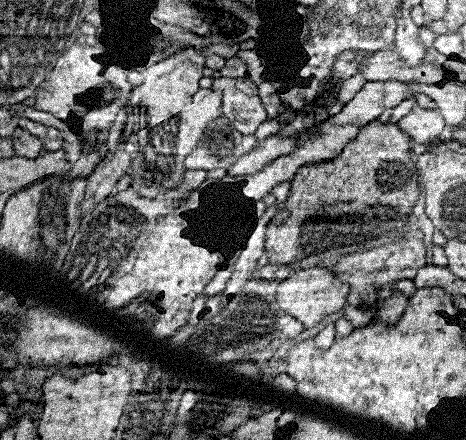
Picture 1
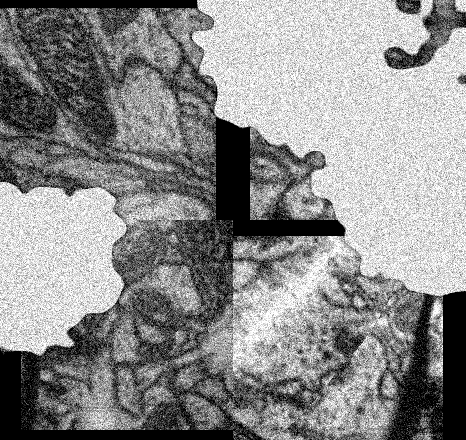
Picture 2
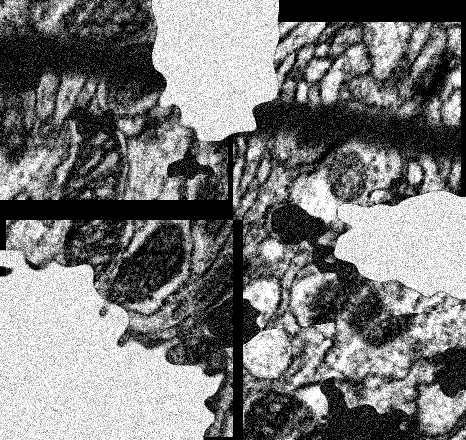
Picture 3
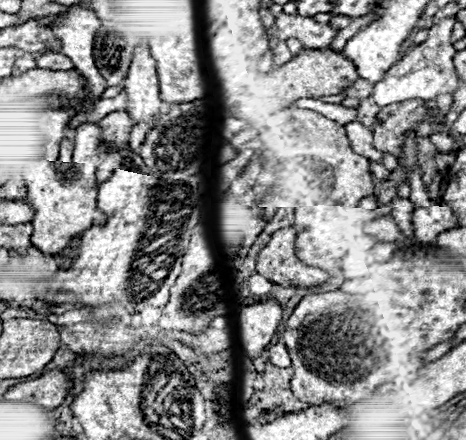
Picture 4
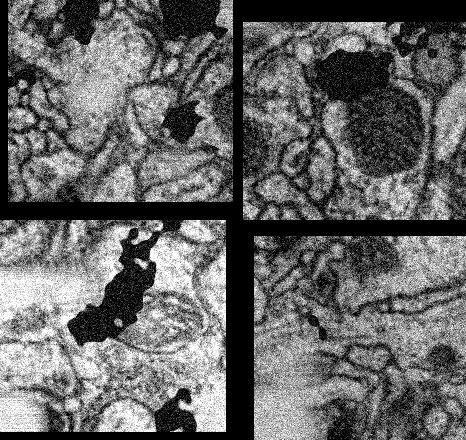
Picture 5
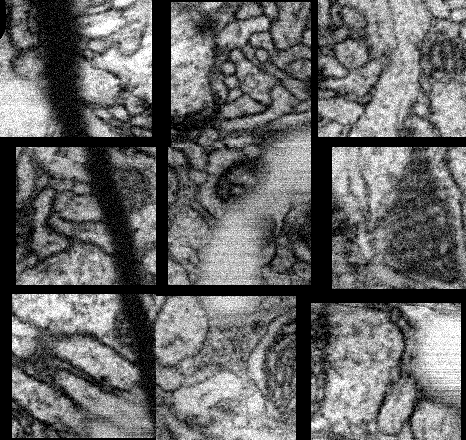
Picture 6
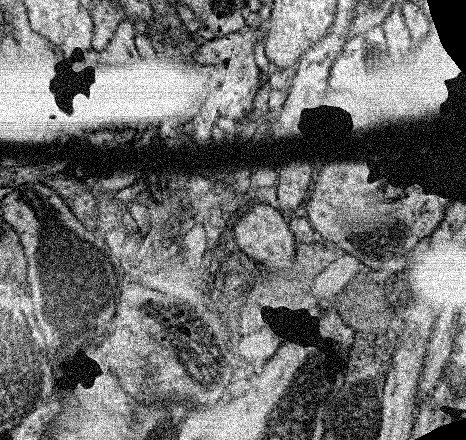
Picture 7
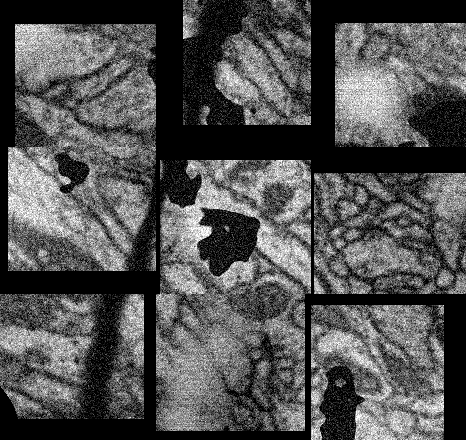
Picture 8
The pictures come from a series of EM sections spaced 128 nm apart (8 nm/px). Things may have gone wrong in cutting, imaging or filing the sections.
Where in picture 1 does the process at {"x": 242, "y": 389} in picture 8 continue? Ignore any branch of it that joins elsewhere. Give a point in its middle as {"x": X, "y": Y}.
{"x": 465, "y": 261}

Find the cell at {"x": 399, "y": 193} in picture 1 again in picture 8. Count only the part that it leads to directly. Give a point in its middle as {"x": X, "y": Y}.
{"x": 403, "y": 318}

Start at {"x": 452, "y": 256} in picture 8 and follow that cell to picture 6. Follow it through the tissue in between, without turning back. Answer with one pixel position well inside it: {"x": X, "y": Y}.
{"x": 95, "y": 26}

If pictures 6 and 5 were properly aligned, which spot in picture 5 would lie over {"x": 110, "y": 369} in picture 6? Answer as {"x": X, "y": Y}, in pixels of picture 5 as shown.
{"x": 438, "y": 161}

